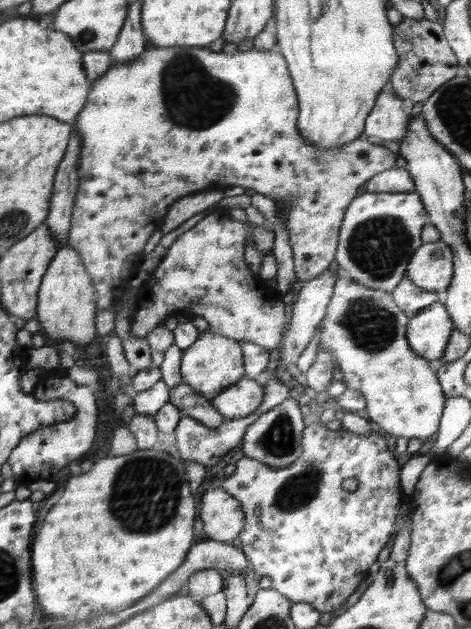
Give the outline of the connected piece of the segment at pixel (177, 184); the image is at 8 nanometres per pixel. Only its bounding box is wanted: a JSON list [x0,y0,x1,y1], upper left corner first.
[68,47,397,309]

